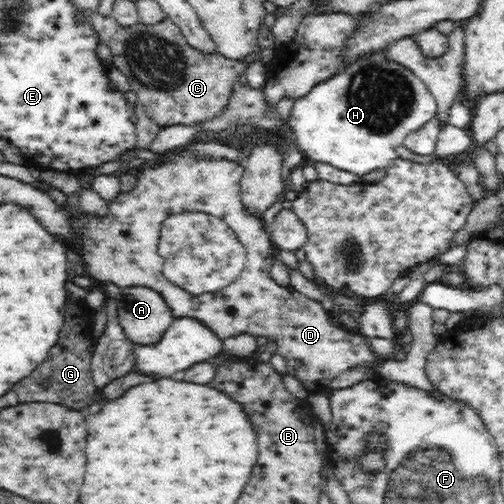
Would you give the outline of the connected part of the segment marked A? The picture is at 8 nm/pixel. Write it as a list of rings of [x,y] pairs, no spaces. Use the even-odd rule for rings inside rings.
[[[152,287],[122,288],[118,319],[134,344],[152,344],[164,335],[175,317],[163,295]]]

